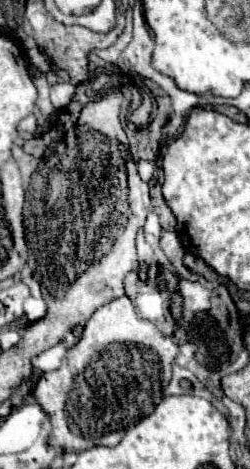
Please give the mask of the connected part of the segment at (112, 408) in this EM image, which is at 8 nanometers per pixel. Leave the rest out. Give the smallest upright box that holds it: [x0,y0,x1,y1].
[34,296,178,450]

